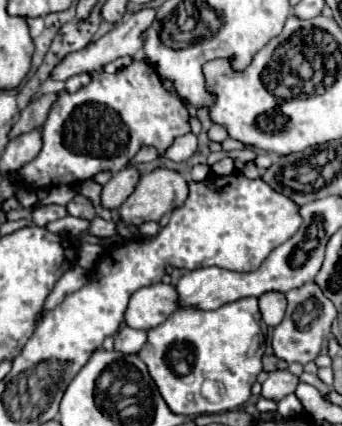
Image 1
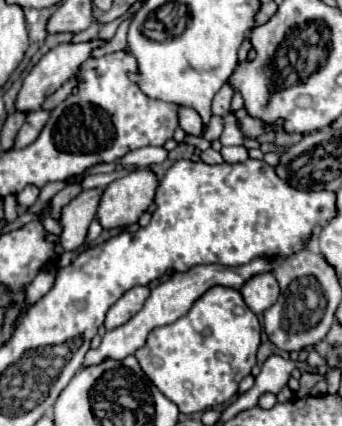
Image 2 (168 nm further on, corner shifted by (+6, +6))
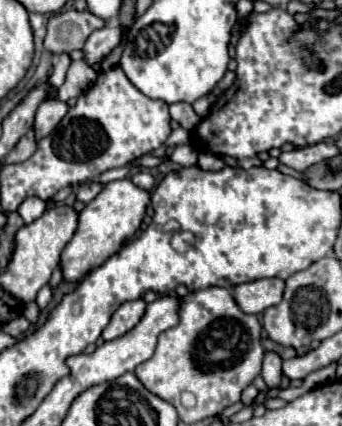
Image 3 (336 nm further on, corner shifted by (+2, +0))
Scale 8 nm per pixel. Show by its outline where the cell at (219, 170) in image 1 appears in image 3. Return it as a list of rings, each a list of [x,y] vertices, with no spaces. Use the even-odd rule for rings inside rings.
[[[203,151],[203,153],[199,153],[199,167],[201,169],[207,169],[207,171],[217,171],[217,169],[225,167],[225,163],[223,163],[221,157]]]

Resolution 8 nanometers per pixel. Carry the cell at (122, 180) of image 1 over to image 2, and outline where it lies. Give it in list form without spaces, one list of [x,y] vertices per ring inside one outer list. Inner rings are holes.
[[[87,189],[81,195],[77,195],[65,209],[61,209],[61,217],[57,219],[61,225],[61,245],[65,251],[75,251],[87,235],[89,223],[95,217],[97,205],[99,205],[101,189]]]

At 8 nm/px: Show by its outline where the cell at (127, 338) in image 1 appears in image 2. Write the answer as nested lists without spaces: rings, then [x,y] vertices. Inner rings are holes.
[[[259,257],[259,259],[253,259],[249,265],[241,265],[241,267],[223,267],[223,265],[197,265],[193,269],[189,269],[187,273],[175,273],[169,281],[165,283],[159,283],[155,289],[151,289],[151,295],[147,297],[143,309],[133,317],[129,319],[125,325],[121,327],[115,327],[111,331],[107,331],[103,335],[103,341],[97,349],[89,349],[89,353],[85,355],[85,363],[83,367],[89,367],[89,365],[99,365],[101,361],[107,361],[107,359],[115,359],[115,361],[123,361],[125,357],[133,355],[137,349],[141,349],[141,345],[145,345],[147,341],[147,335],[155,329],[155,327],[161,327],[161,325],[169,325],[173,321],[177,321],[179,317],[183,317],[191,305],[207,291],[211,289],[213,285],[223,285],[223,287],[233,287],[233,289],[239,289],[247,279],[251,279],[253,275],[257,273],[263,273],[263,271],[273,271],[275,269],[275,263],[271,263],[267,257]]]

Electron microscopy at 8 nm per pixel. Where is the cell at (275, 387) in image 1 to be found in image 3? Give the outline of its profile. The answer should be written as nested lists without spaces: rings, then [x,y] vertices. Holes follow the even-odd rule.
[[[265,353],[263,357],[263,381],[267,387],[279,387],[281,379],[283,379],[283,371],[281,371],[281,357],[277,353]]]

